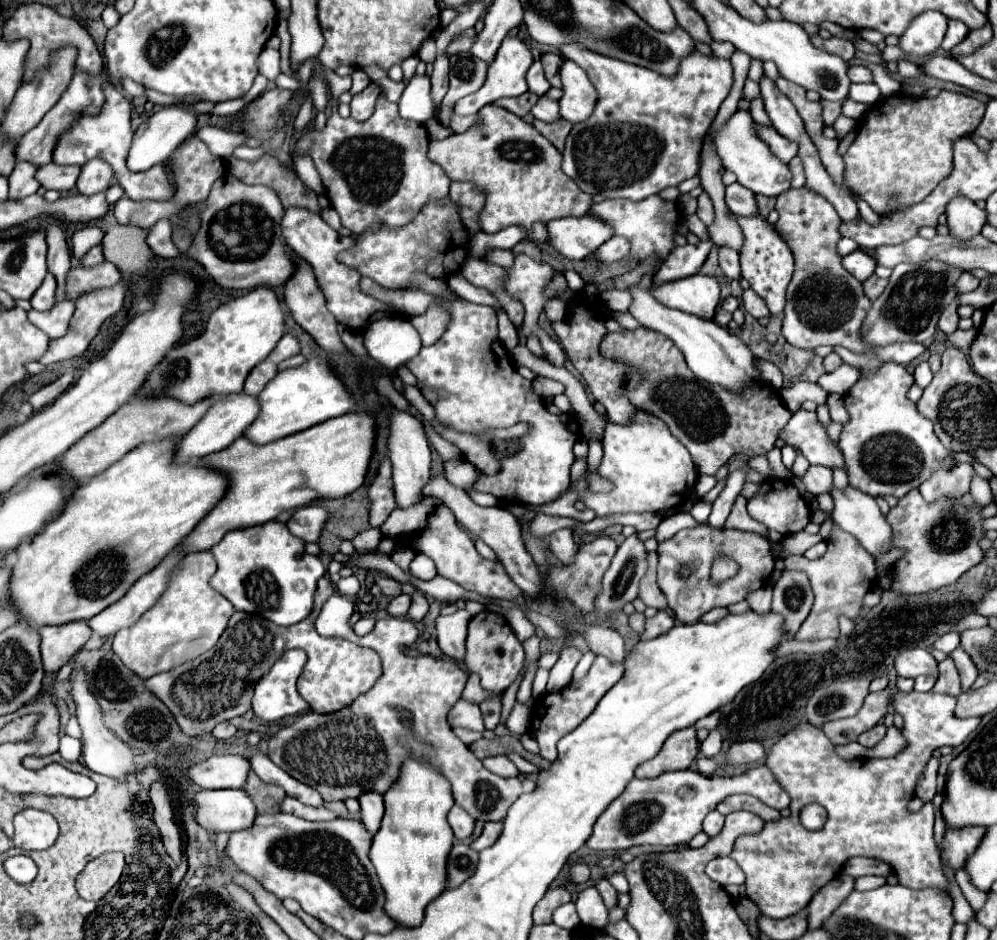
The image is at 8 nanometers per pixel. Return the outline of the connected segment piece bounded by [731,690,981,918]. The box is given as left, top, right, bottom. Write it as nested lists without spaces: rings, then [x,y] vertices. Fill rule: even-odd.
[[[913,690],[913,692],[897,692],[897,694],[893,696],[893,708],[895,708],[895,712],[901,714],[903,720],[905,720],[905,726],[903,726],[901,732],[903,732],[903,736],[907,738],[907,748],[905,748],[903,752],[899,752],[895,758],[843,760],[843,758],[837,756],[835,746],[827,740],[827,736],[823,736],[823,732],[821,732],[819,728],[811,726],[811,724],[801,724],[801,726],[797,726],[795,730],[787,732],[787,734],[771,748],[771,752],[767,754],[767,762],[765,762],[767,768],[771,768],[771,772],[773,772],[773,776],[777,778],[777,782],[781,784],[781,788],[791,796],[791,806],[789,806],[789,808],[791,808],[791,816],[789,816],[789,818],[783,818],[783,820],[779,820],[779,822],[775,822],[775,824],[765,824],[763,832],[759,832],[759,834],[741,836],[741,838],[735,842],[735,850],[733,850],[733,854],[731,854],[731,858],[741,866],[741,870],[743,870],[745,876],[747,876],[747,880],[745,880],[745,894],[747,894],[749,900],[755,902],[755,906],[761,910],[761,914],[765,914],[765,916],[769,916],[769,918],[787,918],[787,916],[797,914],[799,910],[803,910],[803,908],[811,902],[811,898],[813,898],[815,892],[819,892],[829,880],[833,880],[833,878],[841,872],[843,864],[845,864],[849,858],[853,858],[853,856],[869,856],[869,858],[879,858],[879,860],[887,862],[889,866],[893,866],[893,872],[899,876],[899,884],[903,884],[903,886],[907,886],[907,888],[915,888],[915,890],[939,888],[939,890],[943,890],[943,892],[949,894],[949,880],[947,880],[947,876],[945,876],[945,872],[943,872],[943,868],[941,868],[939,850],[937,850],[935,838],[933,838],[933,818],[935,818],[933,804],[927,802],[919,812],[907,812],[907,804],[909,804],[909,800],[915,796],[913,792],[915,792],[917,778],[923,774],[923,768],[925,768],[927,760],[931,758],[931,752],[933,752],[935,748],[941,748],[941,746],[959,746],[959,744],[963,744],[963,742],[967,740],[967,736],[977,730],[981,718],[959,720],[959,718],[953,714],[953,710],[955,710],[955,698],[951,698],[951,696],[947,696],[947,694],[931,694],[931,692],[929,692],[929,694],[921,694],[921,692],[915,692],[915,690]],[[813,802],[821,804],[821,806],[827,810],[827,822],[825,822],[825,826],[823,826],[821,830],[817,830],[817,832],[811,832],[811,830],[803,828],[803,824],[799,822],[799,812],[801,812],[801,808],[807,806],[807,804],[813,804]]]

